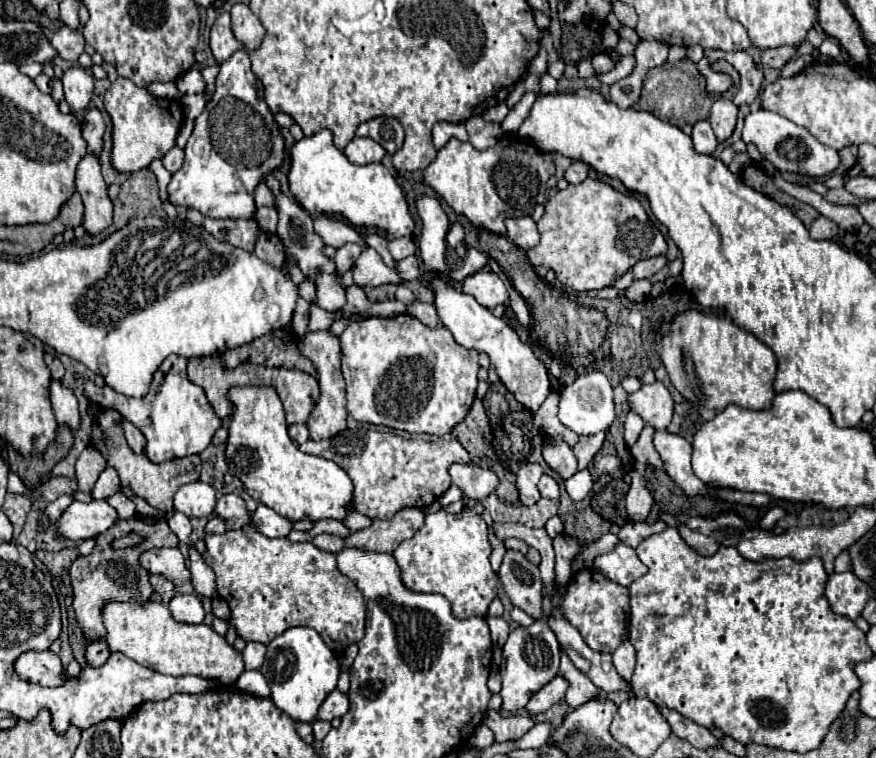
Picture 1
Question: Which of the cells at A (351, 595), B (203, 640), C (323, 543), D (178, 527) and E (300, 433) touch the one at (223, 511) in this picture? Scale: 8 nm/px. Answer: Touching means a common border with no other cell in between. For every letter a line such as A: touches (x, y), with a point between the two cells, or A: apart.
A: touches (239, 528)
B: apart
C: apart
D: apart
E: apart

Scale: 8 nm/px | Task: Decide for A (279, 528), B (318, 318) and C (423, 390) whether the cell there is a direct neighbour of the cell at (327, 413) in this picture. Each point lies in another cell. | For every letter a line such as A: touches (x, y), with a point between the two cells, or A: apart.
A: apart
B: touches (319, 329)
C: touches (342, 376)

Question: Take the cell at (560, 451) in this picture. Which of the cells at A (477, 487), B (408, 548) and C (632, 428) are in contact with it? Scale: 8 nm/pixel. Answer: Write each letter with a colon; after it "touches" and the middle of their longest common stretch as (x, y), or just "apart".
A: apart
B: apart
C: apart

